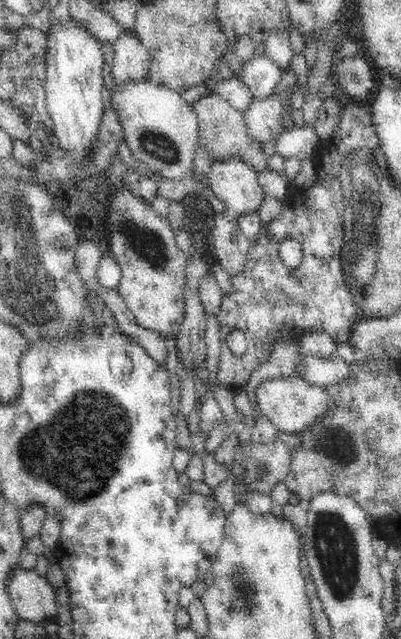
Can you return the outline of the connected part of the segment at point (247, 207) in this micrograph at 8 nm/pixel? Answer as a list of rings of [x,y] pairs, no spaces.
[[[231,156],[212,164],[206,183],[231,214],[242,216],[258,211],[264,201],[266,195],[258,178],[259,171]]]

